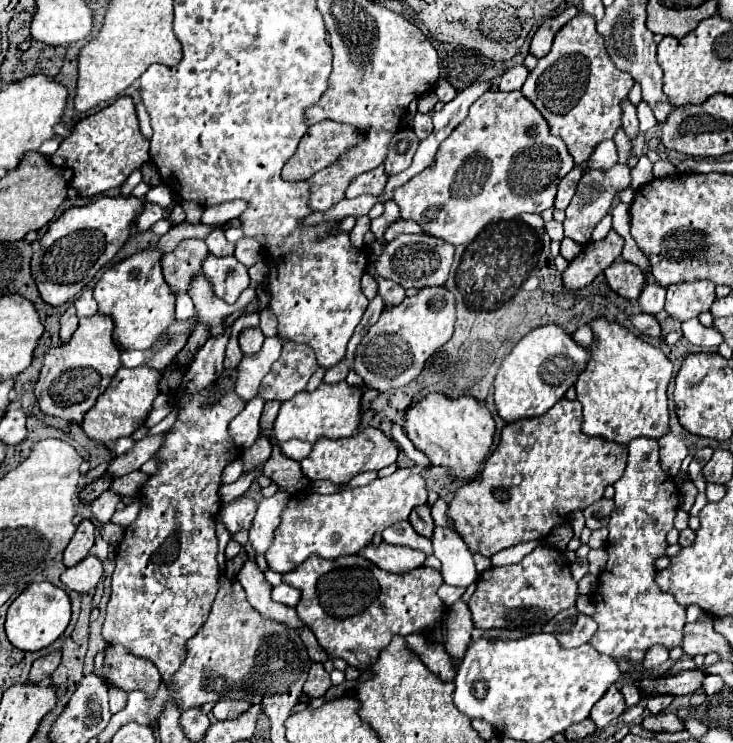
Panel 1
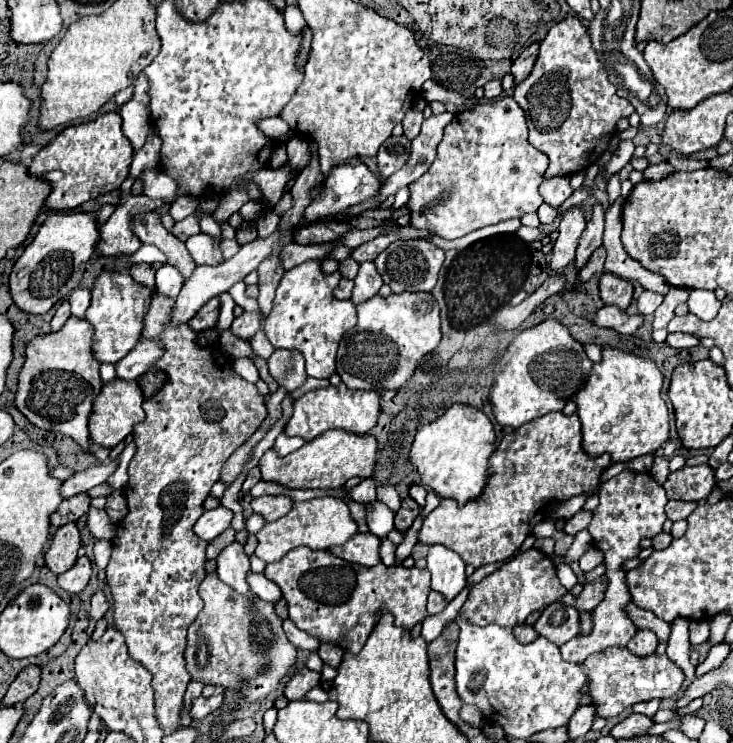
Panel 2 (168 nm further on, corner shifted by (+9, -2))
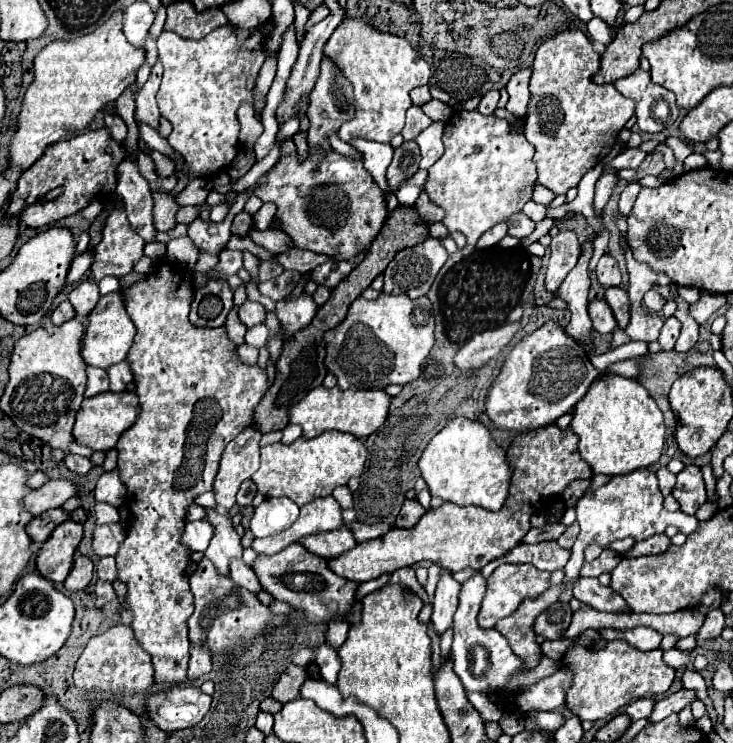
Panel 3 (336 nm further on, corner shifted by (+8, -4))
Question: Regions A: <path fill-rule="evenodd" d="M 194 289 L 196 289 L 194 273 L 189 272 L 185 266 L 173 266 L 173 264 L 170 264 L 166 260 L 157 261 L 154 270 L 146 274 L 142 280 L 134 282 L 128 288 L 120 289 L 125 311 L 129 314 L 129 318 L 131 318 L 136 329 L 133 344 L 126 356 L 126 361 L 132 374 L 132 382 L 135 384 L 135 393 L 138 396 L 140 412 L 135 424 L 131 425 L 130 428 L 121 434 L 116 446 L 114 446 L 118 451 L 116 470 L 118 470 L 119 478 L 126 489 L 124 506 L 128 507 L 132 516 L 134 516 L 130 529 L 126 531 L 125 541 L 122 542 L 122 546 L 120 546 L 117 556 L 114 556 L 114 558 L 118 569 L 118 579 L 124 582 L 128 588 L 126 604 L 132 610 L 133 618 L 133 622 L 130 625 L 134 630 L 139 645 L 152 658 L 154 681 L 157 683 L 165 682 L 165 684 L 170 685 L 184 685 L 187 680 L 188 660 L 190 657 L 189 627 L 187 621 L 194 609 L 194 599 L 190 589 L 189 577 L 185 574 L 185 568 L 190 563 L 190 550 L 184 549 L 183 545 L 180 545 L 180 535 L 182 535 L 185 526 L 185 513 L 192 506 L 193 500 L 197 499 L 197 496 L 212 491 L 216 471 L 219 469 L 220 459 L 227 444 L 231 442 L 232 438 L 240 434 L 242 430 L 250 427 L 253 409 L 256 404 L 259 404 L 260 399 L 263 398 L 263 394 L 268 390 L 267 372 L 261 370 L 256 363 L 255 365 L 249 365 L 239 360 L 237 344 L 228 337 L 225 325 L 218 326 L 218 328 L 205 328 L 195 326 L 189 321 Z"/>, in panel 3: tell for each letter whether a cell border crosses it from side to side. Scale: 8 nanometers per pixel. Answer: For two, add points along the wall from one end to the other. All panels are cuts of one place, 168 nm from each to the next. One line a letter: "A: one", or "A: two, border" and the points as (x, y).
A: one

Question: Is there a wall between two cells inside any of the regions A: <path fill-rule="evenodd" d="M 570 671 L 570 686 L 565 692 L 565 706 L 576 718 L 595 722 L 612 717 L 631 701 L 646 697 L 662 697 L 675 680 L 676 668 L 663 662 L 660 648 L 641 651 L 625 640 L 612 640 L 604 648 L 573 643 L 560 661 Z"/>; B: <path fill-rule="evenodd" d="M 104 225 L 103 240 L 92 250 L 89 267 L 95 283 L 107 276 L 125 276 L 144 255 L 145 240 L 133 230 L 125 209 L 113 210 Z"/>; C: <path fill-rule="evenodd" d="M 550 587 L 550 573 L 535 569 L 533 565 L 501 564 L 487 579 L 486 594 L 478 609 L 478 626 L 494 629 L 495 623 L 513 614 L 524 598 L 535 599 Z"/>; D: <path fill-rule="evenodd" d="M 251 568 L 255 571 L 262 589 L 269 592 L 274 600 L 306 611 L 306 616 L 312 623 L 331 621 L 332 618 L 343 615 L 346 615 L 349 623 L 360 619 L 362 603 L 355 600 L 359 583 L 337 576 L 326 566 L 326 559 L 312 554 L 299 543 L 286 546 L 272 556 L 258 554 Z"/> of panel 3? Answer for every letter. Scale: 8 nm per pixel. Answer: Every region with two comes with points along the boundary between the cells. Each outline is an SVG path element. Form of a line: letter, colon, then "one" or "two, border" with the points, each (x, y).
A: one
B: one
C: one
D: one

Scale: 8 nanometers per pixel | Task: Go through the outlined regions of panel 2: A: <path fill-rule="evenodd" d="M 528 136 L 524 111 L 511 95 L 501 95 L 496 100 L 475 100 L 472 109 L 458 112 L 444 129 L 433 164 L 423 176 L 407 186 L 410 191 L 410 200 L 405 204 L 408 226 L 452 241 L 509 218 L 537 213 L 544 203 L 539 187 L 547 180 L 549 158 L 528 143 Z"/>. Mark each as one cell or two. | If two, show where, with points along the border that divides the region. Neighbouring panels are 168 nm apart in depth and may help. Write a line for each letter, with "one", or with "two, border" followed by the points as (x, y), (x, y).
A: one

